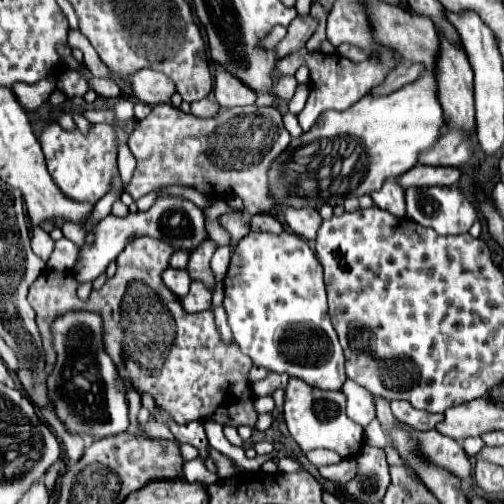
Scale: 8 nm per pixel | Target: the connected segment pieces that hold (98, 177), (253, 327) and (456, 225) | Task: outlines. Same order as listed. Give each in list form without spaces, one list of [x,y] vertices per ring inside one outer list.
[[[48,121],[40,133],[40,145],[46,155],[46,165],[54,183],[70,199],[82,203],[98,203],[110,191],[110,185],[118,175],[116,165],[118,143],[114,141],[112,125],[94,123],[90,125],[88,135],[82,135],[80,129],[66,131],[56,121]]]
[[[250,231],[238,243],[230,261],[230,269],[224,281],[224,309],[228,313],[234,341],[240,345],[242,353],[254,361],[254,365],[276,373],[288,373],[290,377],[298,377],[318,389],[342,389],[346,381],[344,353],[328,317],[322,265],[310,245],[302,241],[302,237],[290,231],[282,231],[278,235],[266,231]]]
[[[410,187],[406,189],[406,215],[424,225],[432,227],[438,235],[458,235],[468,233],[472,223],[476,221],[476,209],[472,199],[456,187]]]

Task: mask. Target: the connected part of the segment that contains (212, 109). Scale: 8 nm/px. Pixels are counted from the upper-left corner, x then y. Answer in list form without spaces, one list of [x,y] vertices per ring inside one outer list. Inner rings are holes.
[[[202,99],[202,101],[192,103],[190,111],[196,117],[214,117],[218,113],[218,103],[212,101],[212,99]]]

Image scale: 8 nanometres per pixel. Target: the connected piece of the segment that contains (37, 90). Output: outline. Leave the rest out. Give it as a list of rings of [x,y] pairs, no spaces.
[[[44,77],[42,81],[38,81],[34,85],[16,83],[12,87],[14,95],[18,97],[18,101],[24,109],[38,109],[42,103],[48,101],[48,97],[54,89],[56,89],[56,77]]]

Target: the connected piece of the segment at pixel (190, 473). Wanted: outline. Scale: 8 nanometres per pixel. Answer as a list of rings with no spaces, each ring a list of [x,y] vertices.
[[[200,457],[191,460],[191,465],[183,465],[183,473],[186,481],[190,483],[199,482],[207,486],[219,480],[216,473],[208,471]]]

